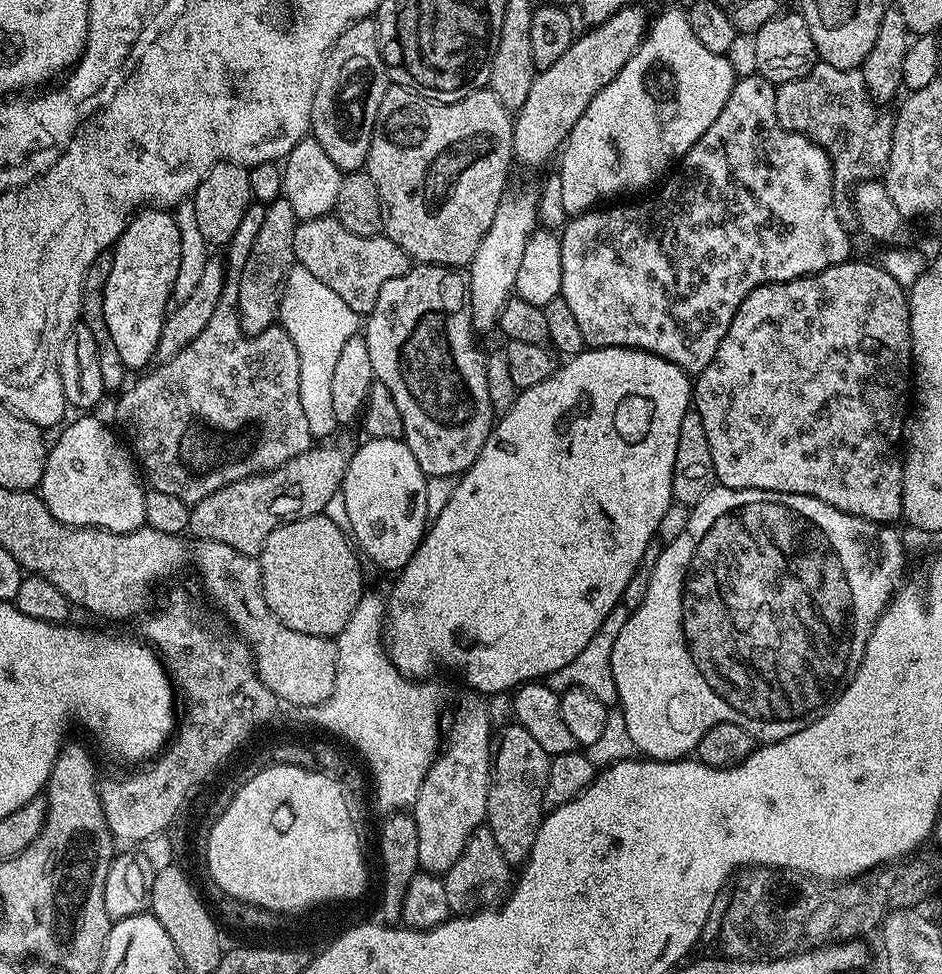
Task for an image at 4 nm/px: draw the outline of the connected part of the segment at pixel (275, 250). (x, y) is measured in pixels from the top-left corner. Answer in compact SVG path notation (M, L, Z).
M279 198L266 204L262 227L258 229L258 238L254 238L254 246L246 258L246 266L240 272L238 282L240 325L248 336L257 336L277 323L286 278L296 264L294 230L297 223L294 206L290 206L288 200Z

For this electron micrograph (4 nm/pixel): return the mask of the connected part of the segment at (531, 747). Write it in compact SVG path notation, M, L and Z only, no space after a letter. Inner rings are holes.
M508 722L505 728L497 727L495 729L492 736L492 767L488 779L486 826L494 834L494 842L498 842L498 850L502 850L502 858L506 858L506 862L510 866L523 865L534 846L534 838L538 838L540 823L546 815L544 791L551 765L552 757L546 754L546 750L542 750L542 745L522 725Z

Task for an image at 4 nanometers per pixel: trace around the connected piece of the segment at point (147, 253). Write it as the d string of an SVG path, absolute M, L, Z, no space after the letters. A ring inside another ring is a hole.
M160 206L139 209L125 224L124 233L116 239L111 253L110 278L106 278L104 287L106 326L110 326L110 338L114 338L114 346L122 357L125 369L144 370L156 360L158 338L162 338L164 318L170 308L168 300L173 299L174 282L178 278L178 262L182 262L182 238L178 234L175 215Z

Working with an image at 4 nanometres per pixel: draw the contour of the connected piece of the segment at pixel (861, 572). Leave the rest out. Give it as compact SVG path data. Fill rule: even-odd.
M714 486L698 503L691 505L691 509L690 522L686 522L686 530L682 530L682 534L680 537L674 538L674 542L665 544L662 550L662 558L658 558L658 566L652 568L650 587L646 590L646 598L640 608L634 608L629 611L626 626L622 626L622 630L618 633L618 639L614 642L614 650L610 654L613 680L617 686L617 701L625 716L626 730L629 731L630 738L633 739L635 751L643 754L649 760L679 760L695 753L702 734L706 734L706 730L710 730L710 726L714 726L718 722L734 722L734 726L742 726L742 730L746 730L758 742L771 742L782 738L790 738L790 734L798 734L802 730L806 730L806 726L810 726L818 716L824 713L826 708L832 705L833 700L837 700L843 694L848 683L854 678L854 674L864 657L864 641L872 635L873 623L879 620L880 615L884 613L885 606L892 601L893 595L901 583L900 575L904 572L906 547L901 540L901 533L895 527L887 524L875 524L869 520L858 518L854 514L846 514L818 498L810 498L802 494L767 492L766 490L733 492L731 490L721 490L719 487Z

